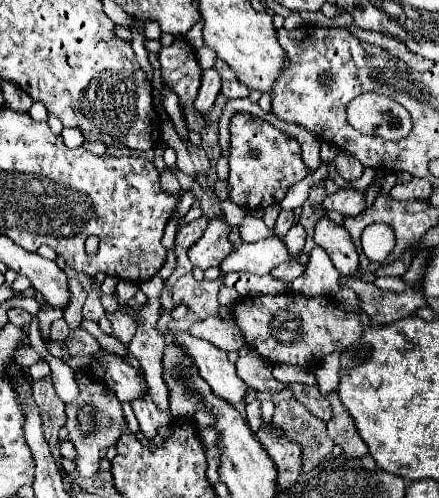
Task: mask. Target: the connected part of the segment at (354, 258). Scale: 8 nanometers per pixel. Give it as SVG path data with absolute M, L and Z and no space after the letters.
M327 217L321 219L315 227L315 243L327 251L341 275L355 275L359 271L359 255L351 237L347 237L347 231L341 225L329 221Z

